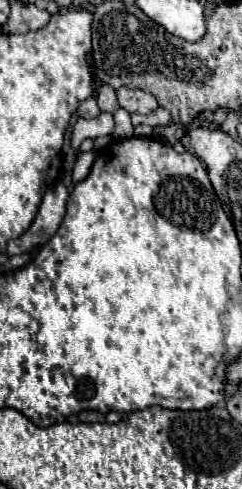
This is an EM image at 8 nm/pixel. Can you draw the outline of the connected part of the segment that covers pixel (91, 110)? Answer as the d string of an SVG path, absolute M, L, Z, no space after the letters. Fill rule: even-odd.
M94 96L88 98L88 100L84 100L84 102L80 102L78 116L82 116L82 118L96 118L98 114L100 114L100 110L96 106L96 98Z

